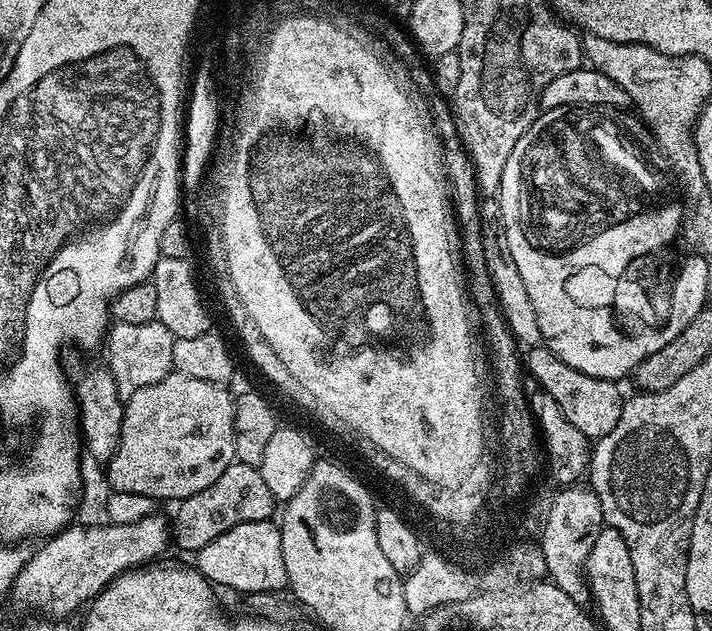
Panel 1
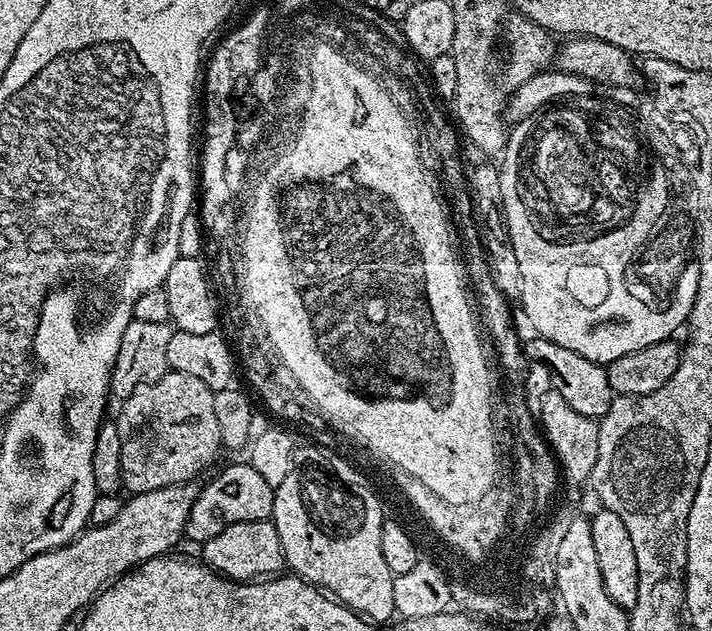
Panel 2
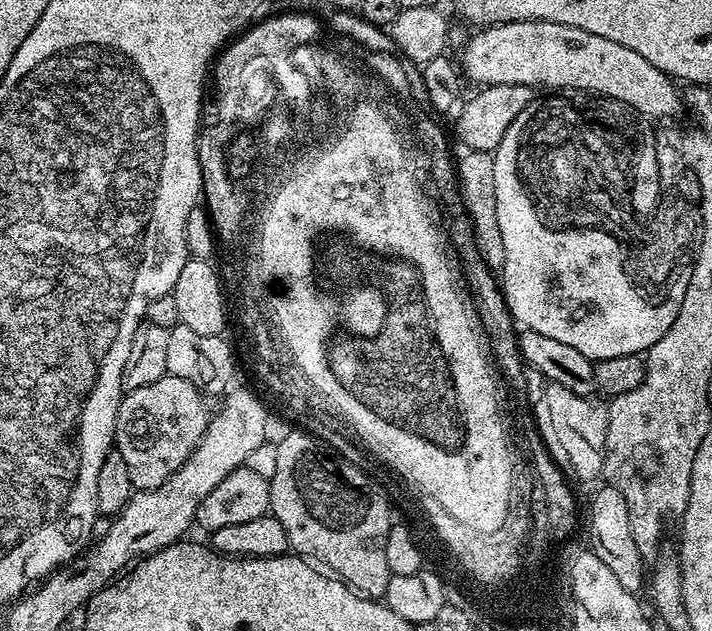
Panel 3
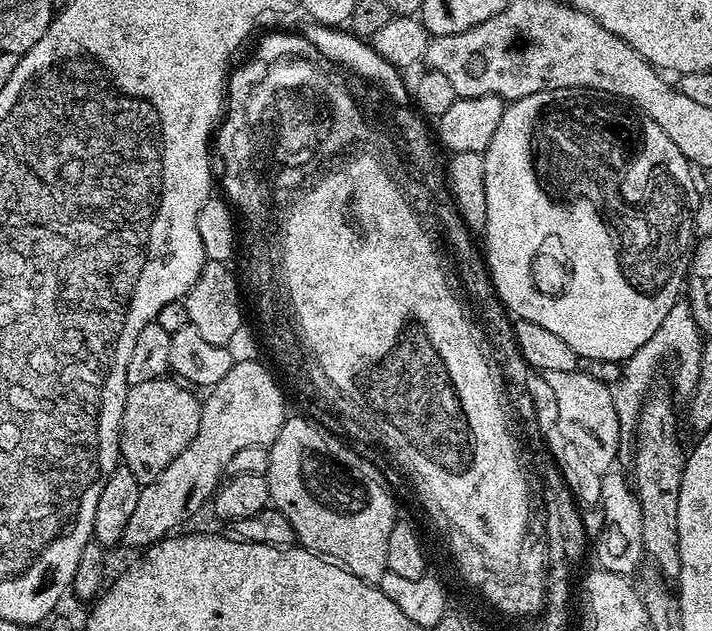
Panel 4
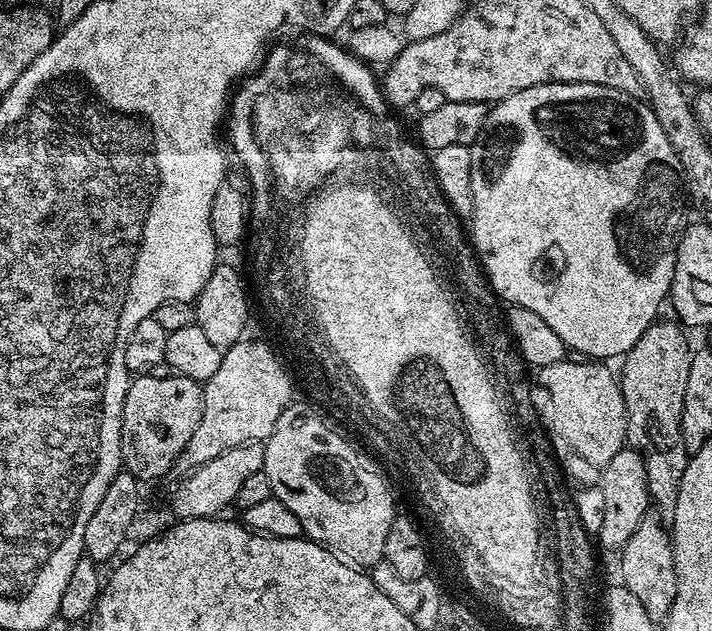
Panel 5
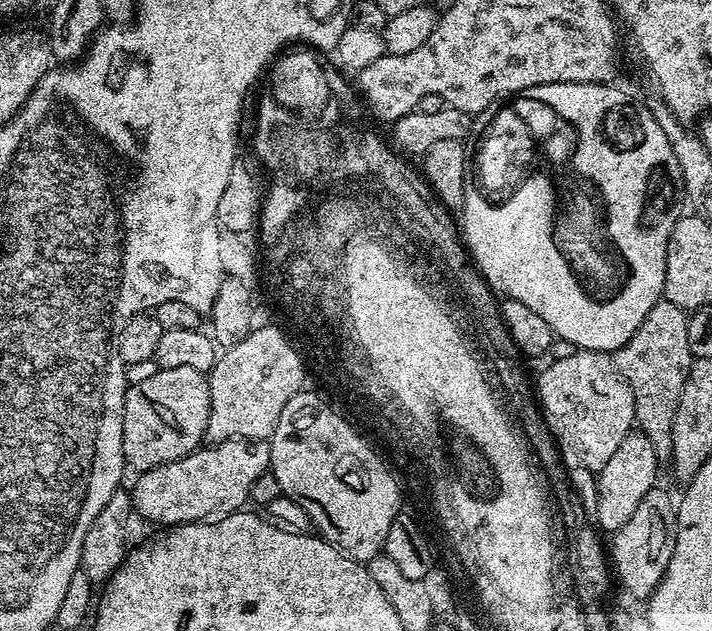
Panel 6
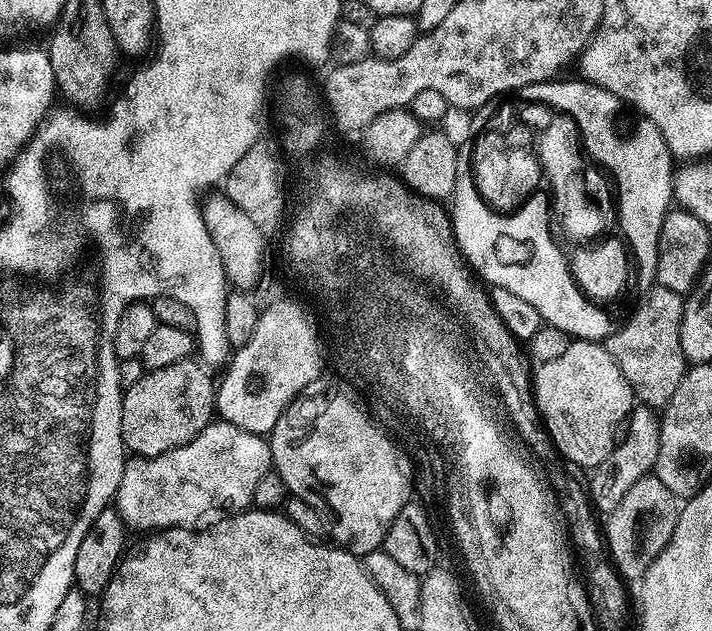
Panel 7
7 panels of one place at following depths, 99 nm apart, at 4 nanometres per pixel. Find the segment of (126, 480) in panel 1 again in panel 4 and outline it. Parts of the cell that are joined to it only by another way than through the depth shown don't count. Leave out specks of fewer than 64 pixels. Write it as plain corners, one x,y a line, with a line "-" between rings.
161,378
131,385
120,423
120,460
141,486
154,482
198,434
201,401
191,387

